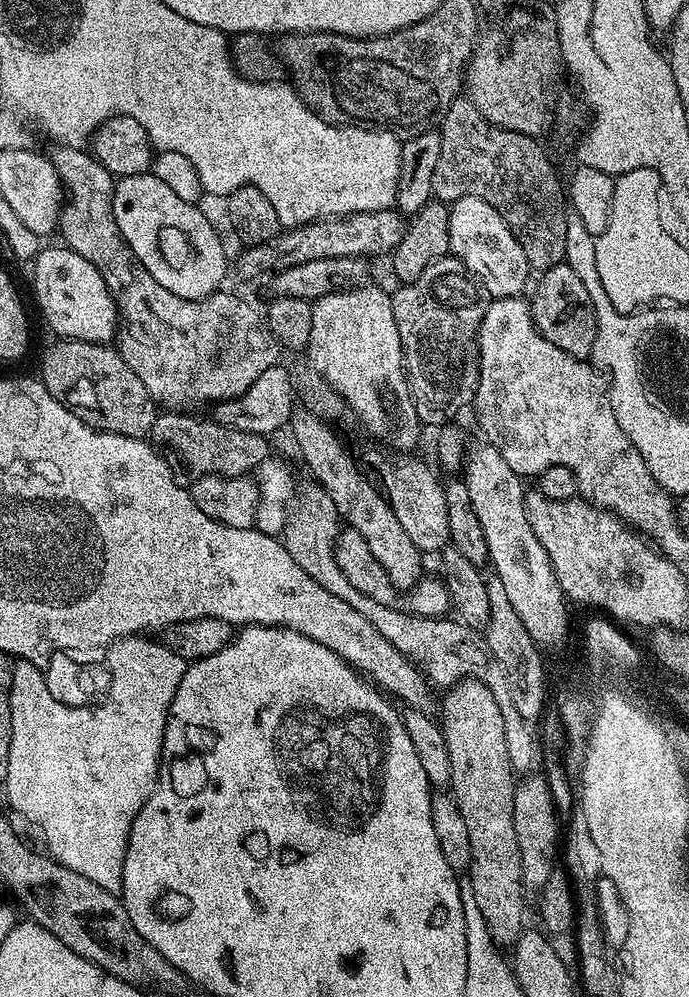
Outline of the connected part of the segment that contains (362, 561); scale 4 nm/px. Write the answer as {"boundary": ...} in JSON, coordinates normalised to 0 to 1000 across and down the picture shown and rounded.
{"boundary":[[[501,529],[495,533],[493,539],[488,542],[488,563],[496,572],[496,576],[502,576],[502,580],[508,580],[508,586],[517,592],[525,592],[525,596],[531,596],[531,600],[543,600],[543,604],[554,604],[554,608],[581,610],[583,606],[585,613],[595,614],[601,618],[644,620],[652,617],[656,610],[655,598],[643,581],[639,580],[633,580],[633,582],[620,582],[620,580],[605,582],[595,592],[585,595],[586,606],[581,604],[582,591],[576,590],[569,581],[563,579],[554,564],[549,564],[549,560],[543,560],[531,540],[525,540],[525,536],[520,536],[520,532]]]}

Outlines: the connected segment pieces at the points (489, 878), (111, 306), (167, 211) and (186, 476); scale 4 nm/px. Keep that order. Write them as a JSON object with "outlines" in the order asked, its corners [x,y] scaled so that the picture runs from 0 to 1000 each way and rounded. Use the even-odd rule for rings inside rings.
{"outlines":[[[[681,680],[669,682],[668,685],[656,687],[649,691],[644,702],[644,722],[642,729],[647,740],[647,752],[653,754],[653,768],[656,769],[655,795],[659,797],[665,812],[671,812],[671,820],[676,824],[676,832],[682,832],[682,857],[685,858],[685,869],[682,872],[682,882],[688,889],[688,901],[694,904],[694,913],[700,913],[700,921],[705,921],[705,929],[711,933],[711,941],[727,949],[747,948],[762,934],[761,928],[761,902],[763,896],[758,885],[758,861],[752,853],[752,837],[746,837],[746,796],[752,789],[750,779],[740,768],[740,752],[734,752],[734,728],[729,724],[729,712],[723,712],[723,704],[717,704],[717,696],[708,691],[707,685],[701,682]]],[[[60,248],[52,256],[52,282],[46,289],[52,292],[52,305],[64,316],[64,321],[96,341],[118,341],[138,345],[163,345],[171,337],[168,301],[160,295],[148,275],[131,263],[119,259],[107,250]]],[[[219,172],[193,177],[177,177],[168,181],[165,191],[165,223],[171,223],[171,231],[177,239],[189,247],[189,251],[218,271],[218,275],[247,295],[258,295],[258,299],[271,301],[296,301],[311,293],[321,292],[325,276],[334,273],[334,257],[325,254],[325,245],[313,234],[313,229],[295,217],[286,206],[276,203],[264,203],[235,179],[222,177]]],[[[238,411],[228,416],[218,434],[219,444],[244,449],[241,460],[255,480],[277,485],[296,477],[343,478],[366,472],[389,457],[389,437],[331,429],[308,419],[289,421],[267,411]]]]}

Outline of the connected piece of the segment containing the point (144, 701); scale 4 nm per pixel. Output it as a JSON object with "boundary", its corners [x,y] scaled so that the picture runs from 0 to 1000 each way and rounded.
{"boundary":[[[213,637],[179,638],[158,646],[155,654],[163,659],[163,670],[167,674],[167,685],[163,686],[163,702],[157,702],[157,710],[151,714],[138,714],[134,719],[125,719],[118,714],[99,714],[99,710],[87,710],[87,706],[75,706],[75,698],[64,694],[62,673],[57,674],[54,667],[46,664],[29,664],[17,671],[17,695],[15,696],[15,724],[17,735],[15,736],[15,768],[9,772],[9,780],[3,783],[3,790],[12,797],[12,806],[29,818],[36,818],[44,825],[52,826],[58,839],[64,842],[68,858],[74,859],[96,873],[107,873],[107,877],[119,877],[119,881],[131,881],[136,889],[148,889],[148,893],[179,896],[177,873],[183,861],[183,849],[189,841],[189,832],[194,828],[194,820],[212,808],[218,796],[226,790],[226,784],[232,780],[232,753],[238,750],[238,733],[244,723],[247,704],[253,704],[253,692],[258,692],[258,684],[264,684],[264,676],[270,669],[270,663],[253,652],[247,652],[242,646],[226,640],[216,640]]]}

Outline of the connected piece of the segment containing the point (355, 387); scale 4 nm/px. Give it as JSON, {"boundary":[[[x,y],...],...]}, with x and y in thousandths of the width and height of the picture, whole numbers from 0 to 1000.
{"boundary":[[[540,284],[498,289],[456,302],[444,356],[448,367],[486,396],[489,393],[505,404],[507,411],[528,424],[537,436],[559,441],[569,448],[565,450],[592,455],[610,441],[612,426],[592,392],[586,352],[565,290]]]}

